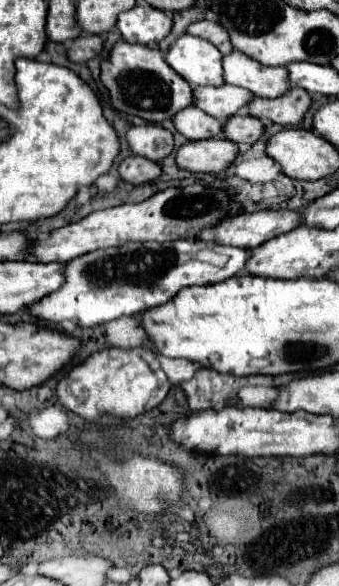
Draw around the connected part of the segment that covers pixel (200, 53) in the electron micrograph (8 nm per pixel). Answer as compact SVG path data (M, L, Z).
M183 35L181 39L177 39L171 49L165 53L165 59L167 63L183 77L187 79L191 85L225 85L225 79L223 79L223 67L221 67L221 59L223 55L205 39L199 39L199 37L193 37L193 35Z

